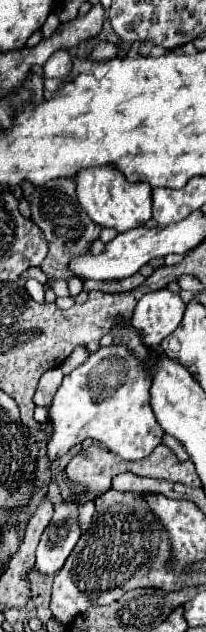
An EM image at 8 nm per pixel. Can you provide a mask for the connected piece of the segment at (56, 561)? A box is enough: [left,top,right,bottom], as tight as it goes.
[36,497,80,575]

